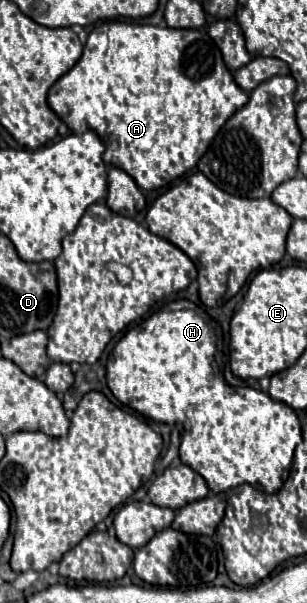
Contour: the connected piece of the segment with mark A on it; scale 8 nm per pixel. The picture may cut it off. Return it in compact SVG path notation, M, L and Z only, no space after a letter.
M106 20L96 26L84 44L82 58L68 70L48 92L50 108L76 134L86 130L98 132L106 146L104 162L122 168L142 190L166 186L176 176L180 178L198 164L208 150L216 132L226 120L248 102L244 92L226 68L220 50L204 30L176 30L168 26L130 24Z

